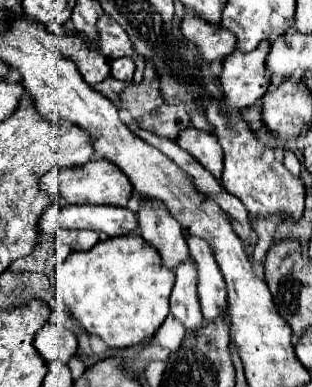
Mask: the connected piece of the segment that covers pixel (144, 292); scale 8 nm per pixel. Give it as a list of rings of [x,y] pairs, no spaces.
[[[59,229],[57,237],[63,243],[67,243],[73,249],[73,253],[61,265],[57,265],[53,282],[56,288],[59,287],[69,313],[85,327],[85,331],[89,335],[101,337],[113,349],[131,347],[153,337],[153,333],[163,325],[165,317],[169,315],[169,295],[173,291],[173,281],[175,281],[175,273],[163,269],[161,257],[155,251],[155,247],[141,237],[129,237],[129,235],[99,241],[99,233],[95,231]]]

